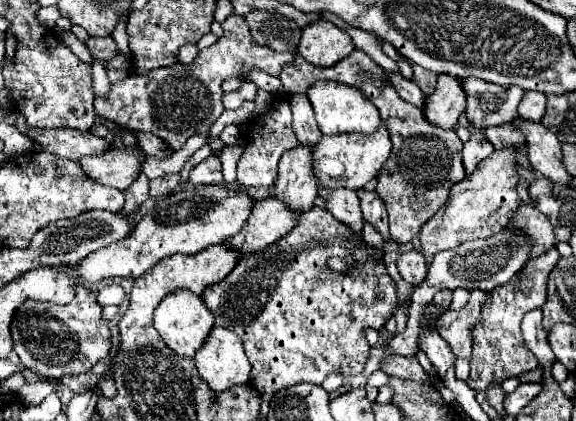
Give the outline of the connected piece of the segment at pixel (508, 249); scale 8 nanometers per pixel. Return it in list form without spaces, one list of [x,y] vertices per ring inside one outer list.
[[[501,230],[499,234],[487,238],[487,240],[477,240],[477,242],[465,242],[453,250],[443,250],[433,258],[433,264],[427,272],[427,278],[415,288],[413,298],[411,298],[411,308],[409,308],[409,320],[407,328],[401,334],[395,334],[391,338],[391,350],[395,354],[411,356],[417,352],[417,342],[419,342],[419,322],[423,320],[425,306],[433,300],[433,296],[441,290],[455,290],[455,288],[465,288],[465,290],[491,290],[499,284],[511,282],[511,278],[521,270],[529,256],[529,242],[521,242],[517,234],[505,234]]]

